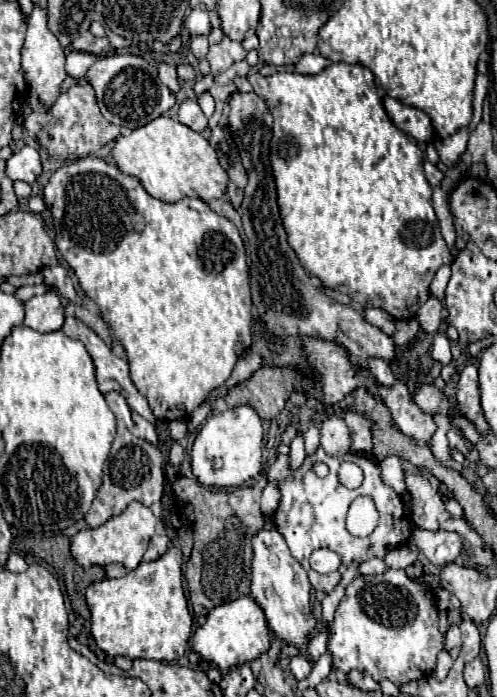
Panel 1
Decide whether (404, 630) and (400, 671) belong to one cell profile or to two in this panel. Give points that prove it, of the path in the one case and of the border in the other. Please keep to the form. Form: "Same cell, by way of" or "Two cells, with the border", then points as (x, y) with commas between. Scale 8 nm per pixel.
Same cell, by way of (401, 651)

